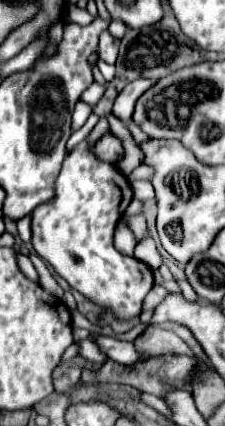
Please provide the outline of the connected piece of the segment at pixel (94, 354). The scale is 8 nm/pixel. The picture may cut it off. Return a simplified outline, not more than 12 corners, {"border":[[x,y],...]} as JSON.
{"border":[[92,339],[80,341],[80,355],[94,363],[108,359]]}

